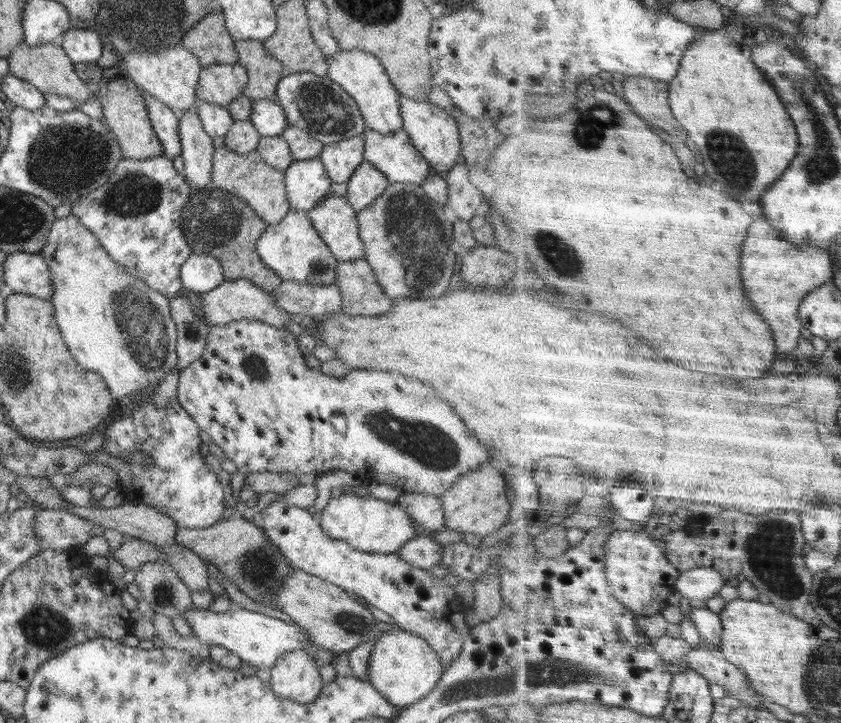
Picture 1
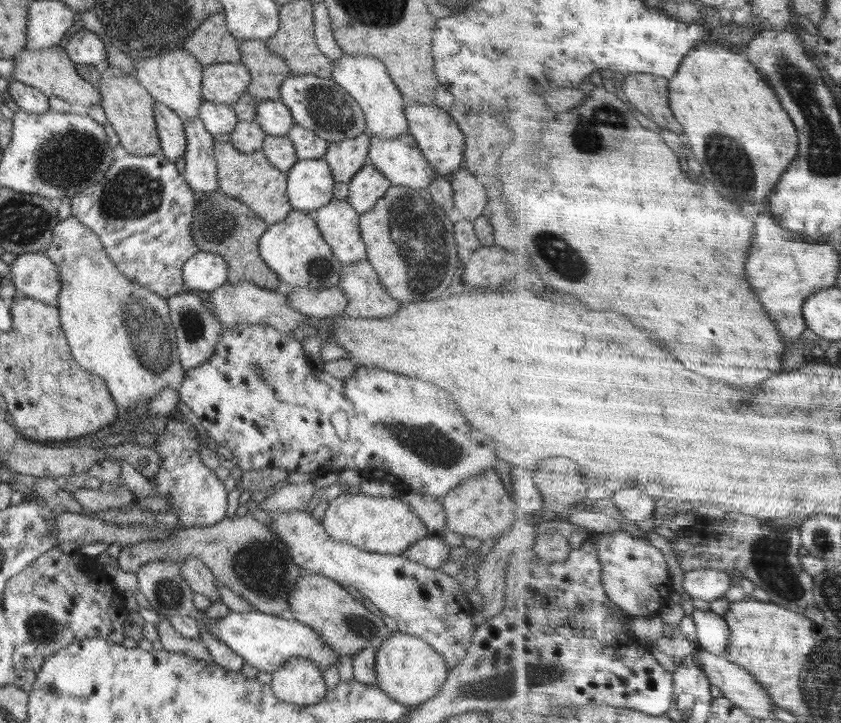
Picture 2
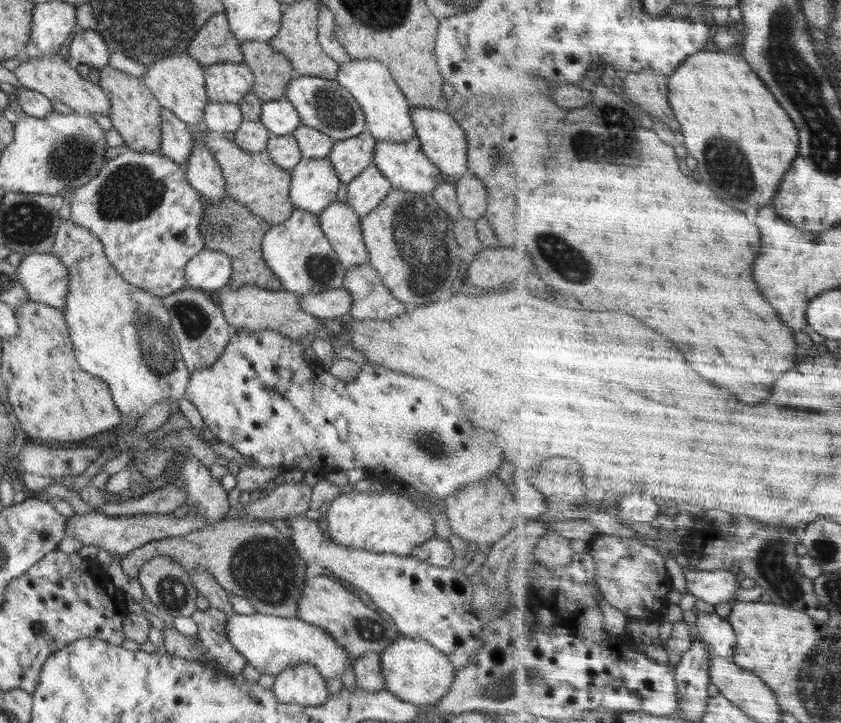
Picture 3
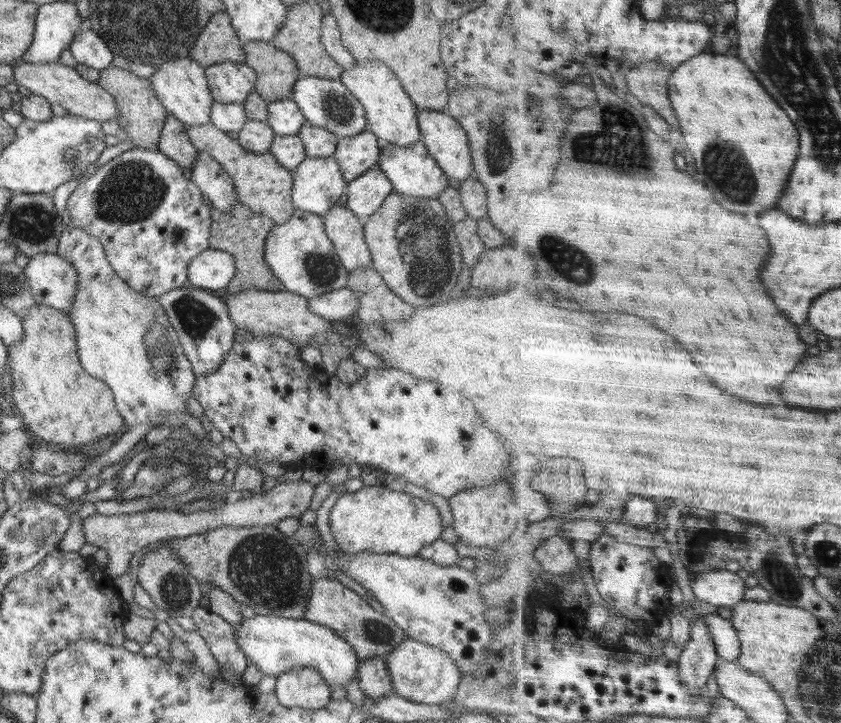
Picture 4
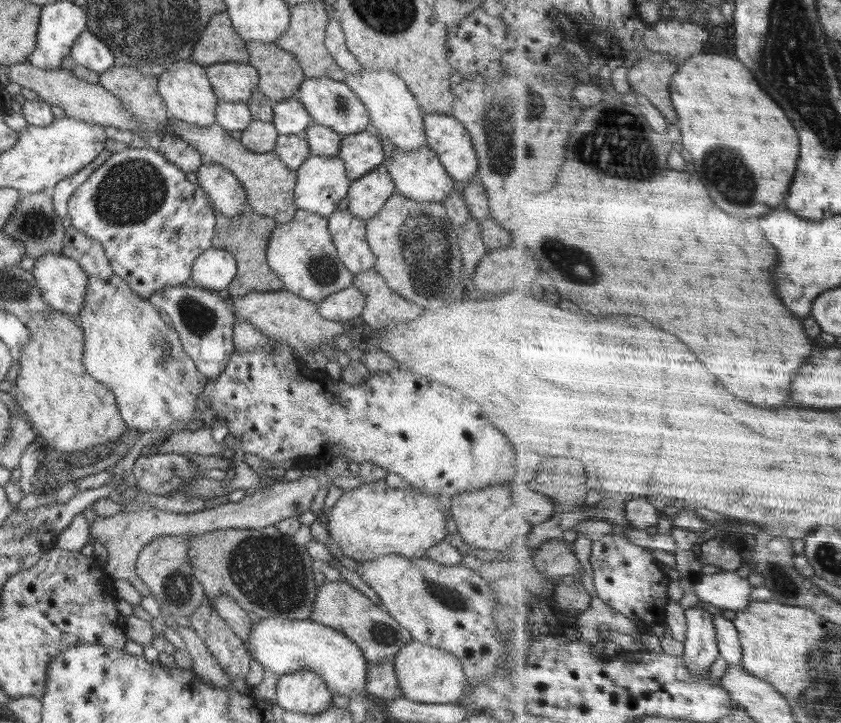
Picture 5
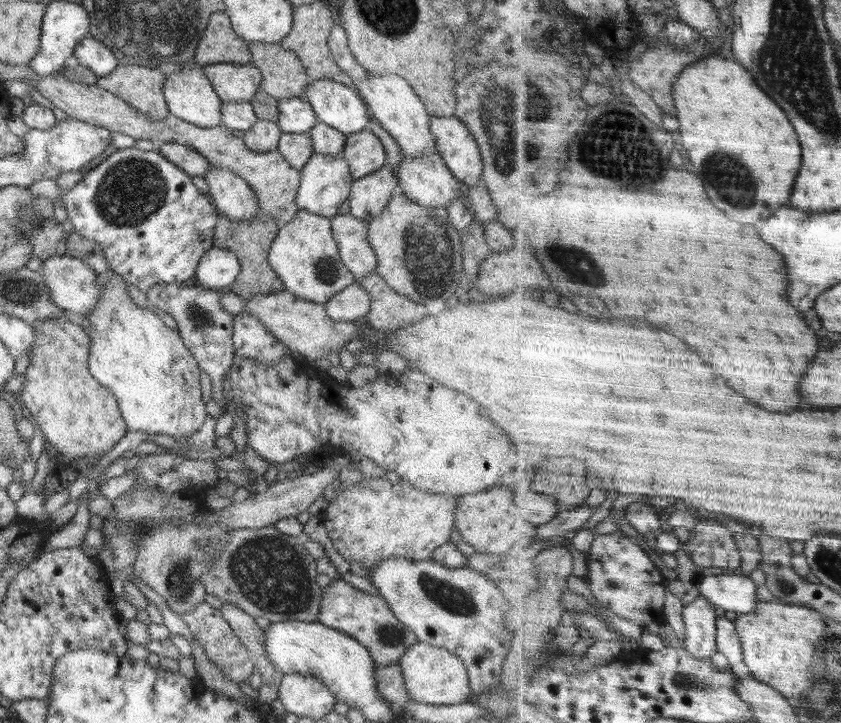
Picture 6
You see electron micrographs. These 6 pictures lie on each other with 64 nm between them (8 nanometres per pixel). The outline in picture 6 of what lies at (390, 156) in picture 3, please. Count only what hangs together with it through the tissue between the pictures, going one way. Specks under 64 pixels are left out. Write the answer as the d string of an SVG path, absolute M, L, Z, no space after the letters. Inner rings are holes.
M438 153L423 155L416 159L405 157L393 172L398 181L398 192L428 208L446 207L452 200L460 198L462 194L462 184L446 167L446 163Z

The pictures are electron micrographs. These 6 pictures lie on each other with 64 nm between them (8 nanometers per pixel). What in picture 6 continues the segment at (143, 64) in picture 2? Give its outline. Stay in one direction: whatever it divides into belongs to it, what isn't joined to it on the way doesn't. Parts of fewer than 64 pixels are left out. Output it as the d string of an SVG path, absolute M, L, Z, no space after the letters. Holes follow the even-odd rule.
M195 62L184 63L184 66L170 75L166 75L166 82L162 86L162 93L170 115L181 118L183 121L199 126L212 128L222 125L222 100L214 92L203 68Z

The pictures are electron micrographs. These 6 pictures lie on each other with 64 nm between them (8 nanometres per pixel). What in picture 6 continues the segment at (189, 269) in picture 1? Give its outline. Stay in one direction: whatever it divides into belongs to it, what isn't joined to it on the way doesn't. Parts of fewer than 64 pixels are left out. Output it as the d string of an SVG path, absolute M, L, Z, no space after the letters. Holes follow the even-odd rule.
M213 246L200 258L194 274L200 286L217 291L225 290L240 274L240 263L231 250Z

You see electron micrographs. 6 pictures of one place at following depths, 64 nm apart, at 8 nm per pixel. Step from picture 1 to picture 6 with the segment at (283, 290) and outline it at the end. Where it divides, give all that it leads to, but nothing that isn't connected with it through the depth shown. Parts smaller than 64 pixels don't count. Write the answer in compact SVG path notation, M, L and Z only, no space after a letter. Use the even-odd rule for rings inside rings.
M354 282L334 294L328 302L324 304L328 317L340 321L348 322L364 318L370 312L372 299L368 291L358 282Z

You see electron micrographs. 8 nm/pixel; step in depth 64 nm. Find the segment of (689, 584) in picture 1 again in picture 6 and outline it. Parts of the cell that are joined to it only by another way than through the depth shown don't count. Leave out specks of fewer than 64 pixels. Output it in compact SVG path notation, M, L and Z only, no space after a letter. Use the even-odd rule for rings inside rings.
M736 574L711 575L698 586L700 594L712 599L717 606L738 614L758 610L758 587L750 576Z

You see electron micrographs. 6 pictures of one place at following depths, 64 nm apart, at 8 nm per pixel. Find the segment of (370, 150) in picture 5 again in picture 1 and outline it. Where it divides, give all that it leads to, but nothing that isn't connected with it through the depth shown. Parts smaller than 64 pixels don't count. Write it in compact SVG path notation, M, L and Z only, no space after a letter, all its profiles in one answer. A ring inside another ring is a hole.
M362 136L347 138L346 140L324 145L320 159L326 167L328 177L332 182L348 182L352 172L364 162L364 139Z

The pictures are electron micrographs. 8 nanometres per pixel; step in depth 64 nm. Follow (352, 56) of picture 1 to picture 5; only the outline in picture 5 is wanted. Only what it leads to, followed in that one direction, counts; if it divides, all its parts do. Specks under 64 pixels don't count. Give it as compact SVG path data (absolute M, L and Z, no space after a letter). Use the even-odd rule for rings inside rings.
M362 69L358 74L346 74L344 83L358 95L365 104L370 117L370 124L374 125L380 135L390 139L405 152L413 152L427 146L428 137L424 129L425 110L418 103L418 99L412 95L408 85L400 78L400 75L390 70Z

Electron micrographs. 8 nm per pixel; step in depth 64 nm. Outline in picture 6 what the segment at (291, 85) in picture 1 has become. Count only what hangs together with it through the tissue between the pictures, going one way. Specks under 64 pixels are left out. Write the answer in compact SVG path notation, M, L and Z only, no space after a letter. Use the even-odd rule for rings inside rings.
M322 78L312 80L304 91L319 121L345 135L367 130L370 112L353 87Z

